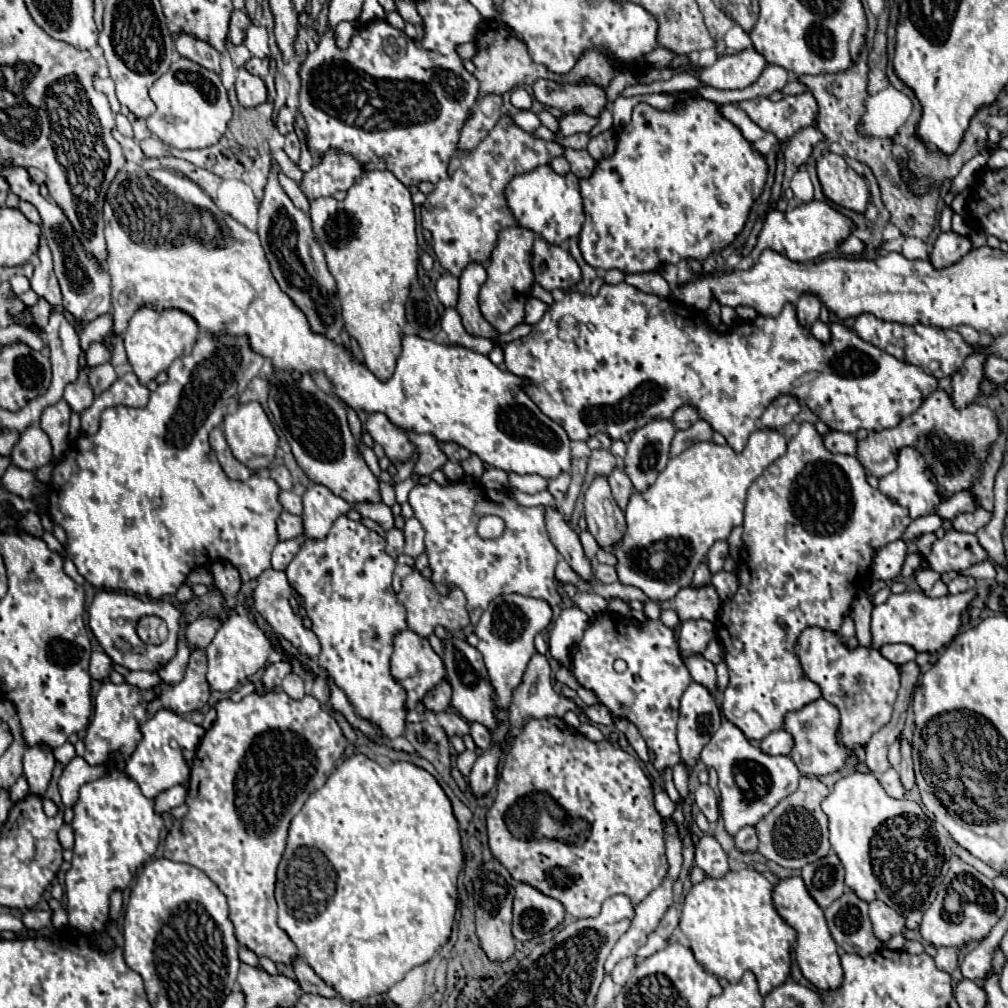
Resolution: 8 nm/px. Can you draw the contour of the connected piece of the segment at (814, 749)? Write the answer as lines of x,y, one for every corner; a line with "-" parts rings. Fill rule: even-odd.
819,698
811,704
807,704
803,710
787,714
785,716
785,730
793,734
795,746
791,752
793,762
797,764
801,774
815,774
815,776
825,776
831,772
839,772
849,758
847,748
839,742
839,710
831,706
825,698

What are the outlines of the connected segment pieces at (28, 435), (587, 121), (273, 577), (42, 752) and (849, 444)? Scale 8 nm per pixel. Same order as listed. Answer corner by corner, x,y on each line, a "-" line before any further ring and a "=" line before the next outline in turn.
39,426
27,428
13,448
11,462
23,470
37,470
51,460
51,442
=
563,114
561,118
557,118
557,122
559,122
559,130
555,132
555,136
567,138
577,132
589,132
597,124
597,118
585,114
=
269,568
269,570
265,570
265,572
257,578
257,588
255,588
255,592
253,592
255,610
267,620
267,624
273,628
275,634
285,636
299,652
303,652
303,654
315,658
315,656
321,652
319,640
317,640
317,636
315,636
309,628
305,628
305,626
301,624
303,618
291,608
291,604
289,604
291,592
293,592
293,590
291,590
291,586
289,586
289,582
287,582
285,572
279,572
279,570
=
49,746
25,748
23,754
23,774
29,784
29,794
43,796
51,780
51,770
55,766
55,756
=
829,432
827,436
823,436
825,448
831,452
841,452
841,454
855,454
857,450
857,438
853,434
845,434
845,432

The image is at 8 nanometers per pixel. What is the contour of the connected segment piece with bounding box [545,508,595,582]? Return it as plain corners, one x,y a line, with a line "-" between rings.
547,508
545,522
547,522
547,532
551,536
551,542
555,544
555,548
559,550
559,554
567,560
567,564
575,570
575,574
581,580
593,582
595,574
593,574
591,560
583,554
583,546
579,542
579,536
567,524
567,520
561,516
561,512

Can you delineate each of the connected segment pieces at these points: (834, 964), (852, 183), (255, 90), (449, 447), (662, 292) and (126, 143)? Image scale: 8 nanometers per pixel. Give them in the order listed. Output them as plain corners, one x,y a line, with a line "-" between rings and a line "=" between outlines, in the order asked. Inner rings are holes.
801,876
781,878
773,886
773,906
779,912
779,916
797,932
795,958
797,958
797,964
799,964
803,976
813,986
817,986
819,990
835,990
835,988
839,988
841,986
841,980
843,980
843,970
839,966
837,944
831,938
831,934
829,934
829,928
827,928
823,910
811,898
811,894
807,894
807,888
805,888
=
833,152
823,154
817,160
817,176
825,198
847,210
867,210
869,188
865,180
845,162
843,156
=
239,68
239,70
237,70
235,88
237,88
237,98
239,98
239,102
241,102
245,108
259,106
259,104
263,104
263,102
267,100
265,82
263,82
259,76
249,74
245,68
=
443,442
443,452
445,452
445,456
447,456
449,460
455,460
455,462
465,460
465,458
469,456
469,450
461,448
461,446
455,444
455,442
=
627,274
625,282
635,286
641,292
655,294
655,296
661,296
661,298
667,298
671,294
671,288
661,274
=
117,130
113,132
113,136
115,136
115,140
121,144
123,154
125,154
125,158
127,158
127,160
131,160
131,162
135,162
135,164
141,164
143,160
147,160
147,158
145,158
145,154
141,152
139,144
137,144
133,138
125,138
125,136
121,136

